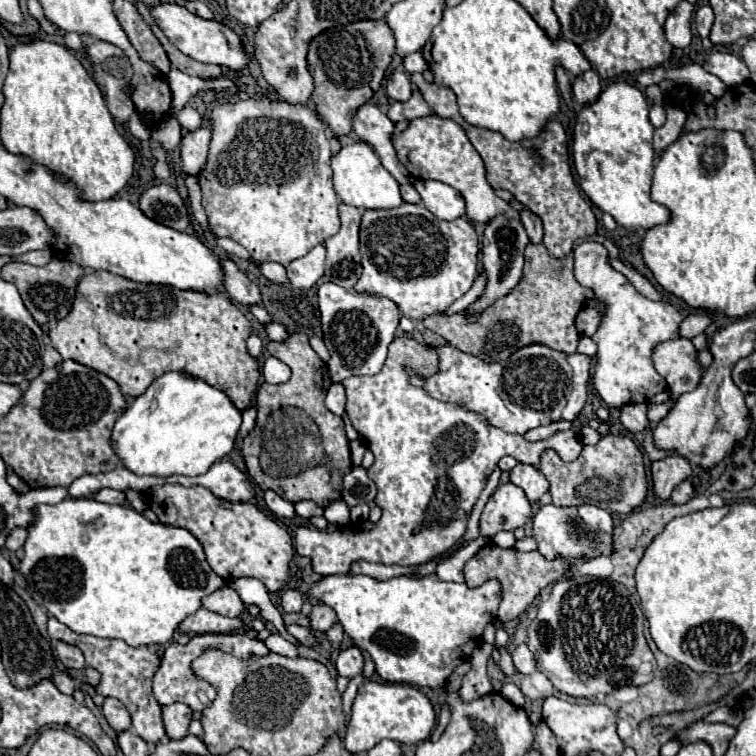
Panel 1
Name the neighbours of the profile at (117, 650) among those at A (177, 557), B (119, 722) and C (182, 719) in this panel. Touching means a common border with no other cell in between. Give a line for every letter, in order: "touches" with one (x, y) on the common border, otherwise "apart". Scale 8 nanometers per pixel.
A: touches (97, 636)
B: touches (124, 706)
C: touches (163, 723)

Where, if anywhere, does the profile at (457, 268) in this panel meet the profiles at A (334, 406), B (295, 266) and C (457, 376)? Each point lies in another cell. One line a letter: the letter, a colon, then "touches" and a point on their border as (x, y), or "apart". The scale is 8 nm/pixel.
A: apart
B: apart
C: apart

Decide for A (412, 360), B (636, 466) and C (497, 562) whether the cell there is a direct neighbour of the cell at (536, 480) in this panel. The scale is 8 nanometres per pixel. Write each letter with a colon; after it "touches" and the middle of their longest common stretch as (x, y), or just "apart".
A: touches (528, 464)
B: touches (545, 477)
C: apart

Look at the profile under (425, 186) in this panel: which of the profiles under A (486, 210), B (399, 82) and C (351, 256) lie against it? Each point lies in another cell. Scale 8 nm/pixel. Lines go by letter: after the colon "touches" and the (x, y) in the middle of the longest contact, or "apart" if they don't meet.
A: touches (447, 185)
B: apart
C: apart

